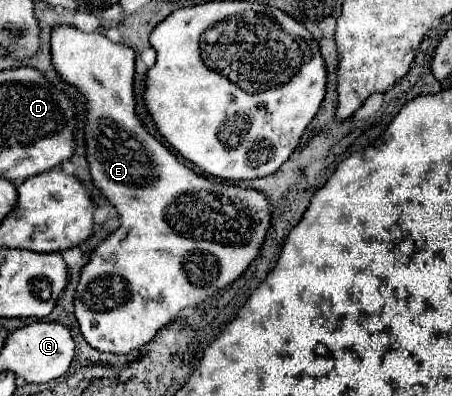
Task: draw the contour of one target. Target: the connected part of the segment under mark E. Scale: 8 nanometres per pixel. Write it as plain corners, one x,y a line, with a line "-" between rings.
56,25
52,29
52,65
58,73
58,77
62,81
66,81
70,87
78,89
80,95
86,99
86,129
84,129
84,141
86,141
86,159
88,159
88,167
90,167
90,177
96,185
96,189
102,193
102,197
116,207
118,217
120,217
120,227
110,233
102,243
98,243
92,251
90,251
90,259
88,263
82,267
80,273
80,281
76,287
76,295
74,295
74,315
78,319
80,325
80,333
86,339
86,343
98,351
104,353
128,353
136,347
140,347
142,343
148,343
154,333
168,325
172,321
174,315
178,315
184,307
190,305
198,305
202,303
206,297
210,297
214,291
218,291
220,287
226,287
228,283
232,283
234,279
238,279
246,267
250,265
250,261
258,255
258,249
264,241
264,233
268,229
270,223
270,201
254,191
254,189
242,189
236,185
228,185
228,183
214,183
202,175
196,175
192,169
184,167
176,155
170,153
170,149
166,149
158,139
154,139
153,135
146,133
142,123
138,121
136,113
134,113
134,89
132,89
132,77
134,77
134,51
128,45
122,43
112,43
110,39
106,39
102,33
82,33
76,27
70,25

